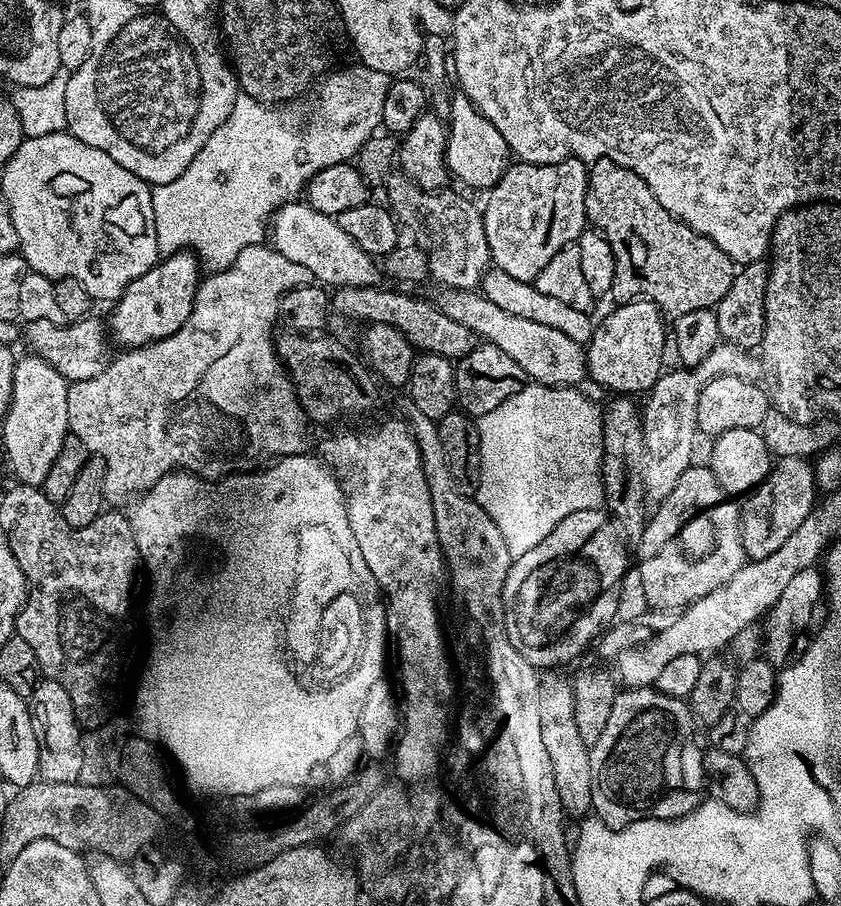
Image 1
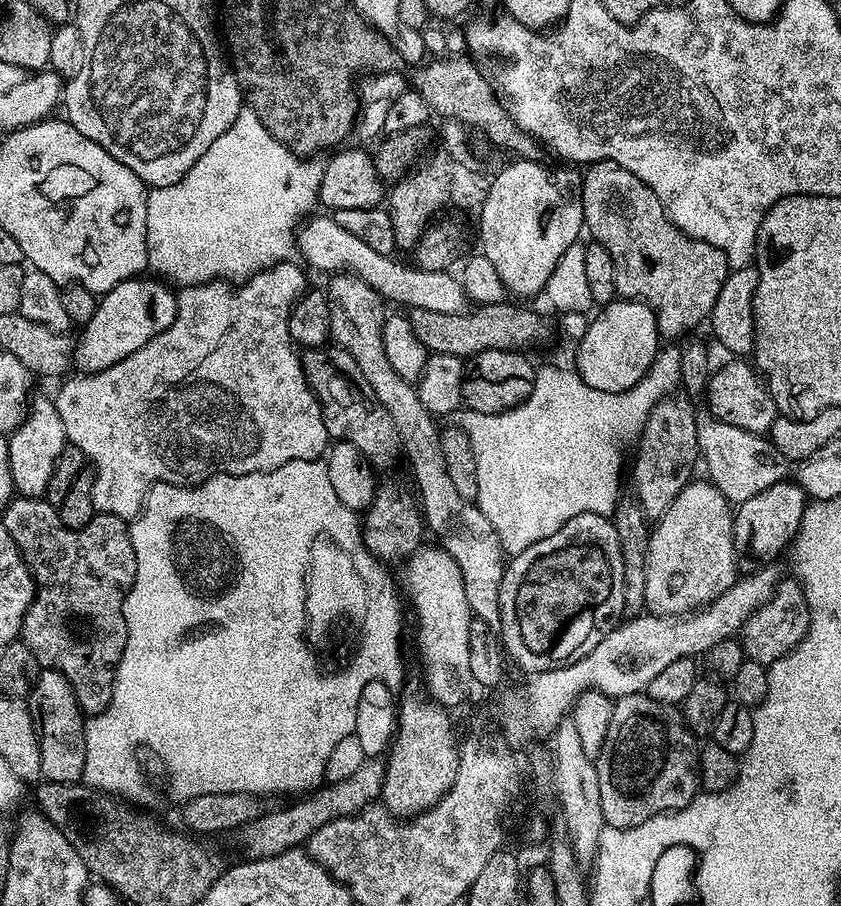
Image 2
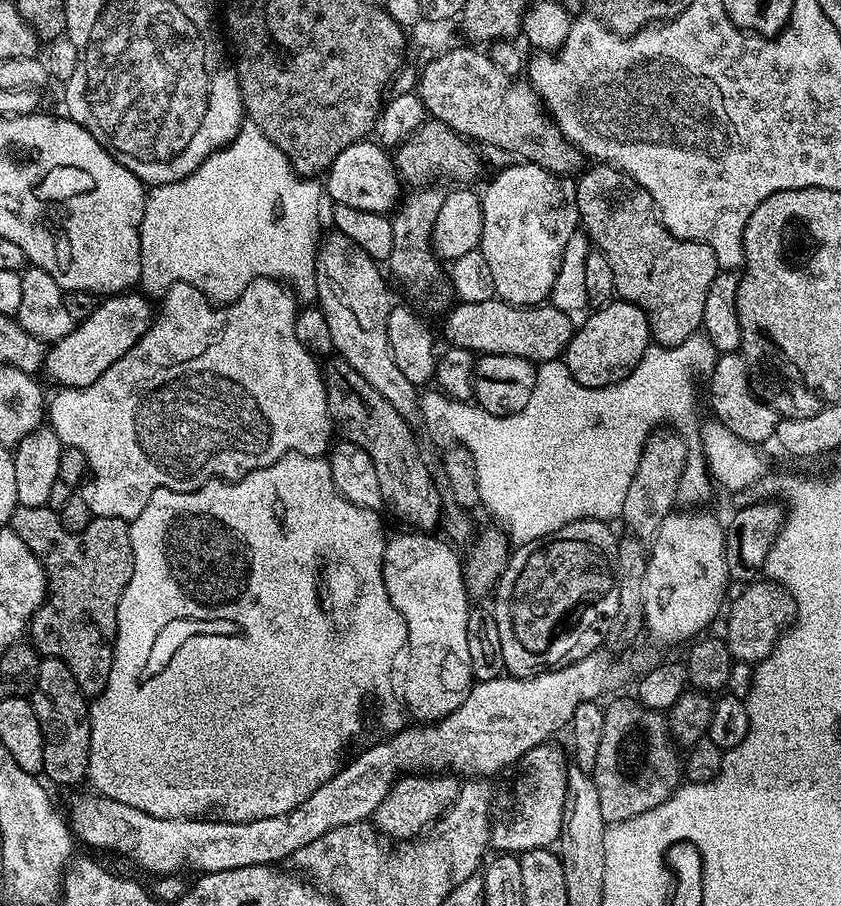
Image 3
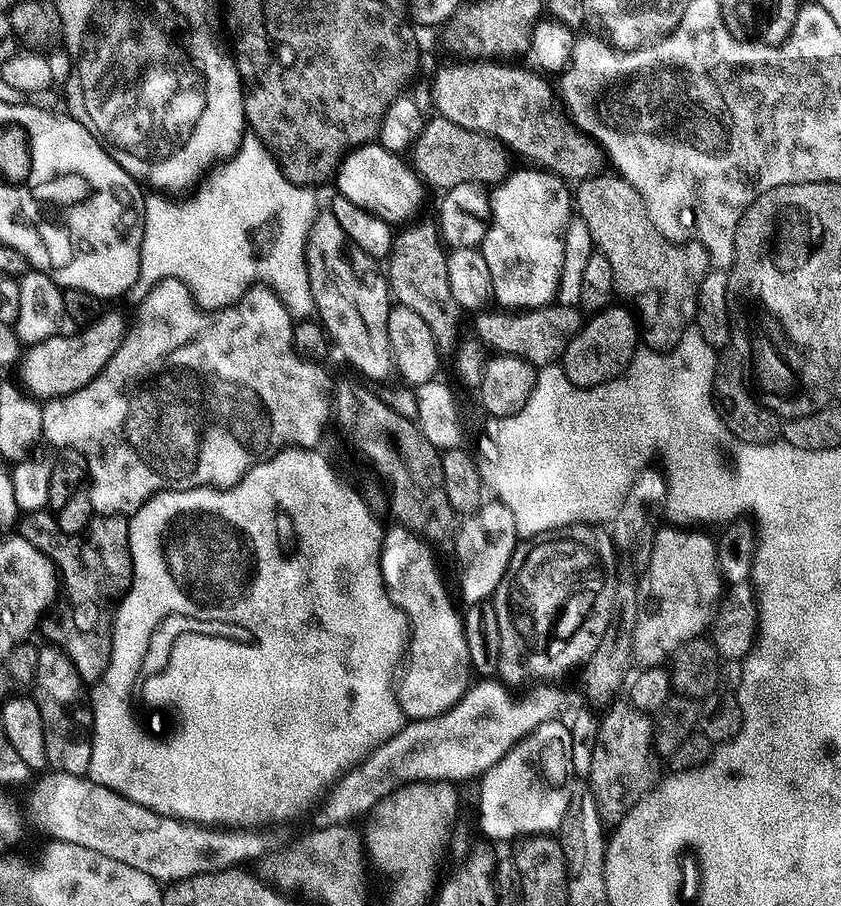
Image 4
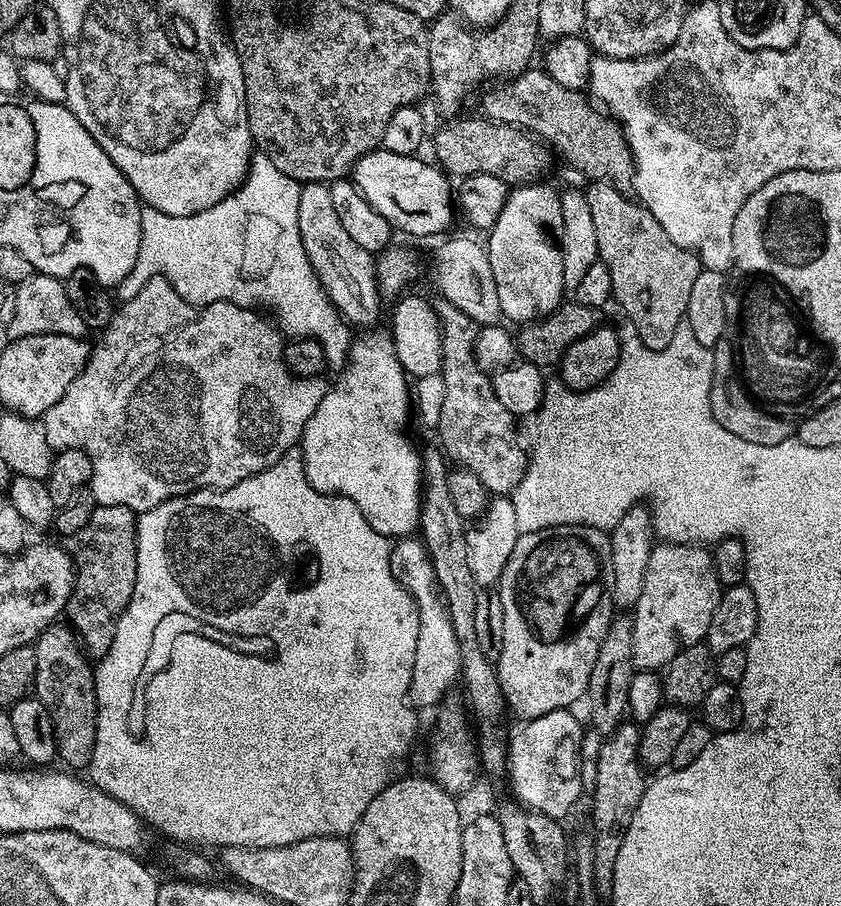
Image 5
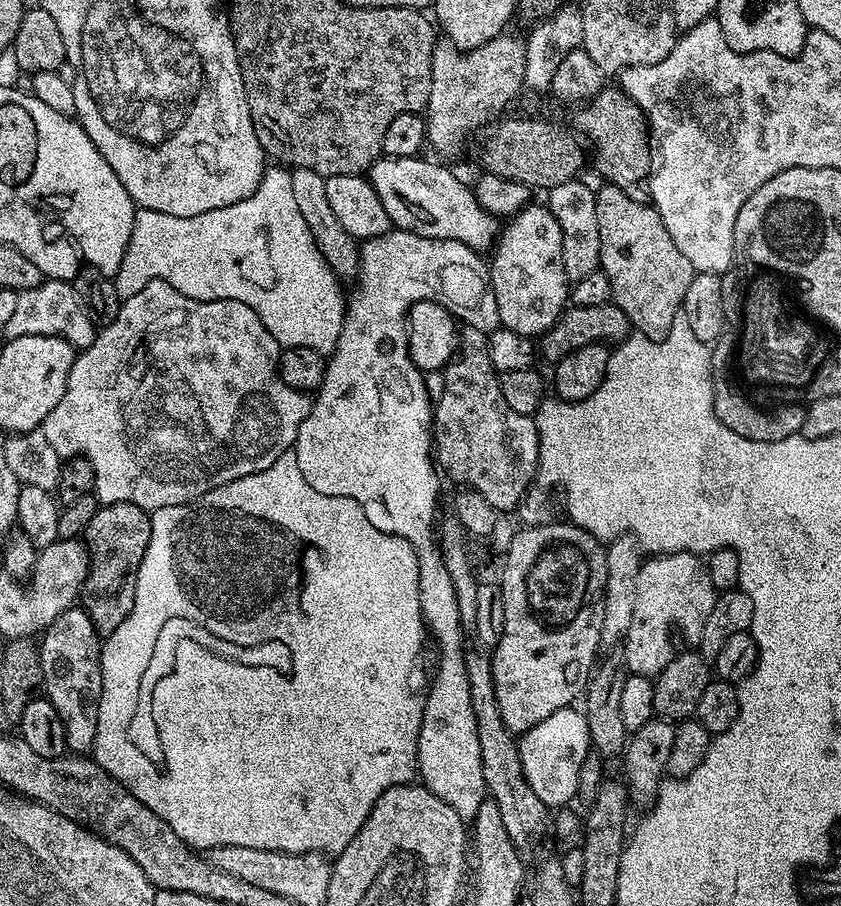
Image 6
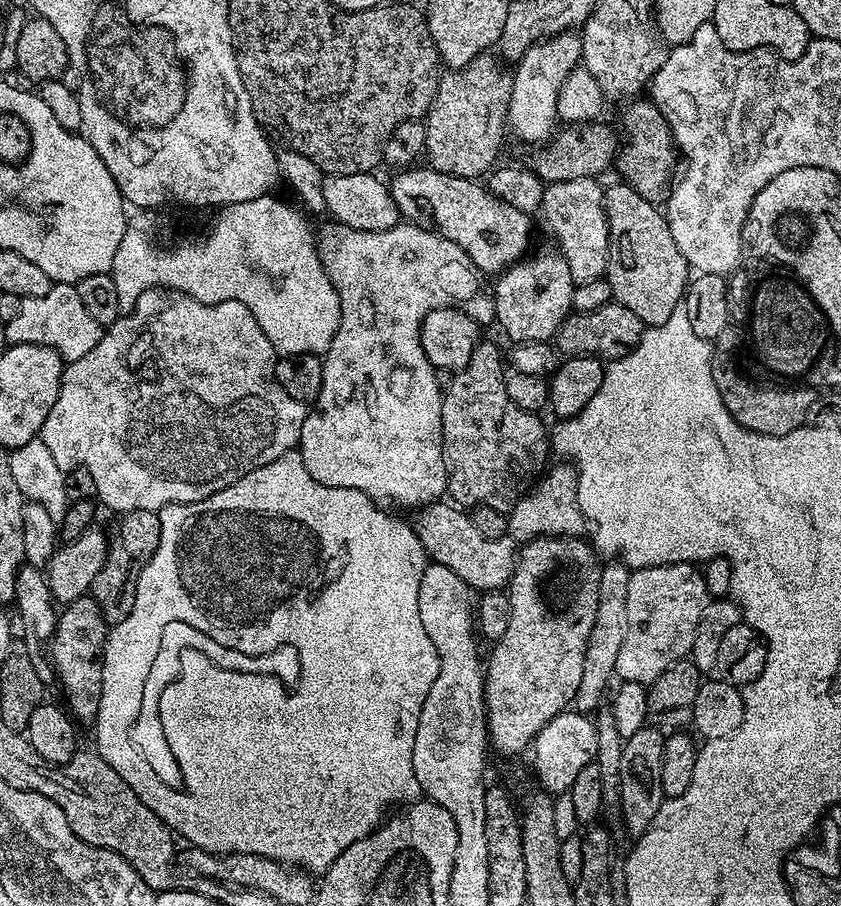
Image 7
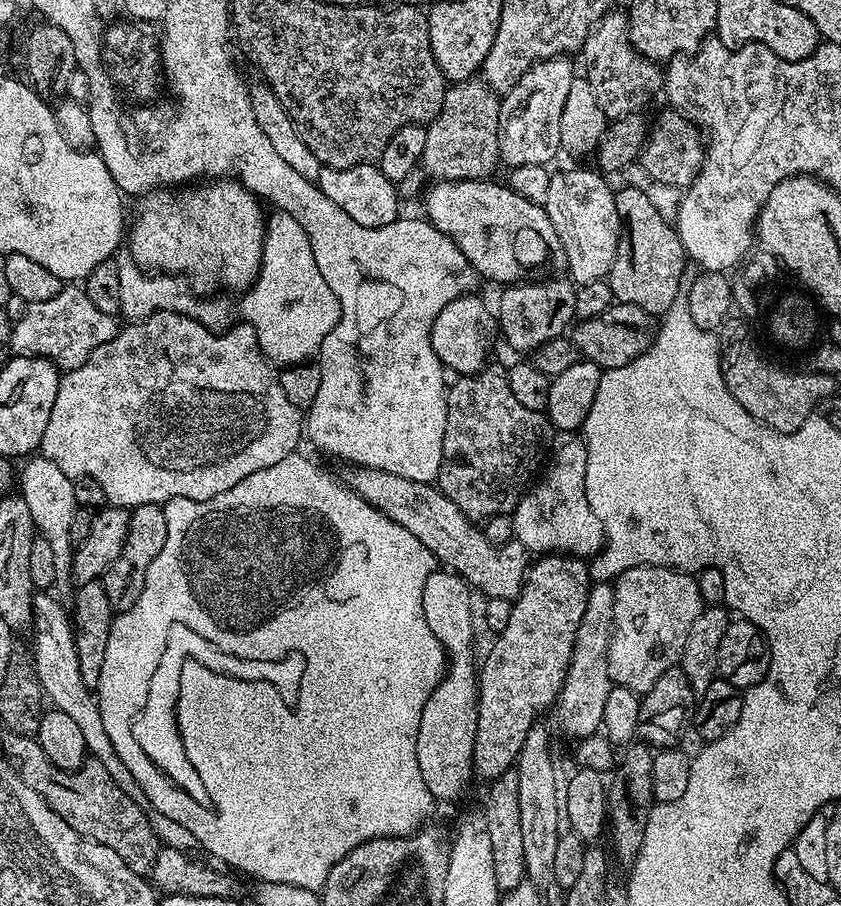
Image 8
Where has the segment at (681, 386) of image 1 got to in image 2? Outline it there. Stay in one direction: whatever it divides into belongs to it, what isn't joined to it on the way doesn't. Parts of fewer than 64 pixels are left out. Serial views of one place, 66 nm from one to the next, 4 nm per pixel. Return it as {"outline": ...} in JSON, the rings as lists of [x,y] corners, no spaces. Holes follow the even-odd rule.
{"outline":[[[669,394],[657,402],[654,410],[650,410],[650,418],[646,418],[644,432],[635,449],[632,480],[636,486],[634,495],[650,518],[659,518],[693,479],[692,467],[698,464],[696,409],[697,405],[687,395]]]}

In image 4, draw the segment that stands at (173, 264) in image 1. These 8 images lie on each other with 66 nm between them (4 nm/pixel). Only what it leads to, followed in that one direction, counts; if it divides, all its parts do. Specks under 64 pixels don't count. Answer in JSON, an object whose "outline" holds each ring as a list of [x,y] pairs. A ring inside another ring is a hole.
{"outline":[[[105,311],[93,322],[83,325],[69,336],[46,338],[31,345],[18,361],[19,383],[37,401],[47,402],[60,396],[69,396],[74,390],[86,386],[100,373],[124,340],[126,320],[116,312]]]}

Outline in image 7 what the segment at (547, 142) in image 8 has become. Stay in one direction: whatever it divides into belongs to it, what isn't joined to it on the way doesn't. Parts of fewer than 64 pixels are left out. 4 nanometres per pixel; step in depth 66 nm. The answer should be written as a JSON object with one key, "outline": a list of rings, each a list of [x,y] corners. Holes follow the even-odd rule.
{"outline":[[[574,32],[551,36],[526,50],[512,72],[510,104],[505,120],[511,135],[513,133],[520,141],[531,146],[550,140],[558,124],[558,92],[566,75],[579,67],[582,59],[580,36]]]}

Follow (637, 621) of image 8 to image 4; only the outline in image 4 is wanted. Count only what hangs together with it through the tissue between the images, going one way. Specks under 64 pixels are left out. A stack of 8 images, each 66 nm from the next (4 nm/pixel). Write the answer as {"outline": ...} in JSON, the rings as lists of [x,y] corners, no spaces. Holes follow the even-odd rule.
{"outline":[[[667,527],[657,531],[650,562],[643,565],[644,577],[638,580],[640,601],[632,655],[640,668],[663,665],[686,642],[703,637],[709,631],[722,595],[715,539],[704,530]]]}

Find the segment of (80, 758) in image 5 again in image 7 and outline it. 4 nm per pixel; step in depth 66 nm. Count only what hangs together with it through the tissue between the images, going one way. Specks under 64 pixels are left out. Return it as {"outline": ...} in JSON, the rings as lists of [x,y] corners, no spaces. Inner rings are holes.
{"outline":[[[92,595],[79,596],[74,602],[63,605],[56,618],[56,632],[50,641],[50,659],[54,669],[55,679],[60,680],[64,687],[64,696],[68,699],[66,708],[81,725],[91,725],[98,714],[98,702],[102,698],[102,666],[104,665],[104,643],[108,640],[110,625],[105,620],[98,602]]]}

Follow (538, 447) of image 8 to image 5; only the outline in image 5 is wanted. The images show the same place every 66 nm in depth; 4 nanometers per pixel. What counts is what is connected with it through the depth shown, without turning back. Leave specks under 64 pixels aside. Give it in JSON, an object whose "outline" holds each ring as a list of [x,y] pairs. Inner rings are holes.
{"outline":[[[440,298],[437,301],[434,307],[436,317],[440,319],[442,334],[442,366],[439,373],[446,384],[446,398],[438,425],[439,447],[453,465],[470,470],[470,474],[478,474],[482,486],[486,486],[486,490],[493,497],[507,497],[516,491],[516,487],[522,482],[524,471],[528,468],[528,452],[525,445],[523,448],[519,438],[516,437],[517,417],[512,416],[510,410],[502,406],[502,402],[498,402],[491,375],[482,371],[476,361],[476,339],[481,325],[477,324],[474,318],[470,318],[470,314],[462,314],[462,310],[458,310],[458,306],[454,306],[448,300]]]}

